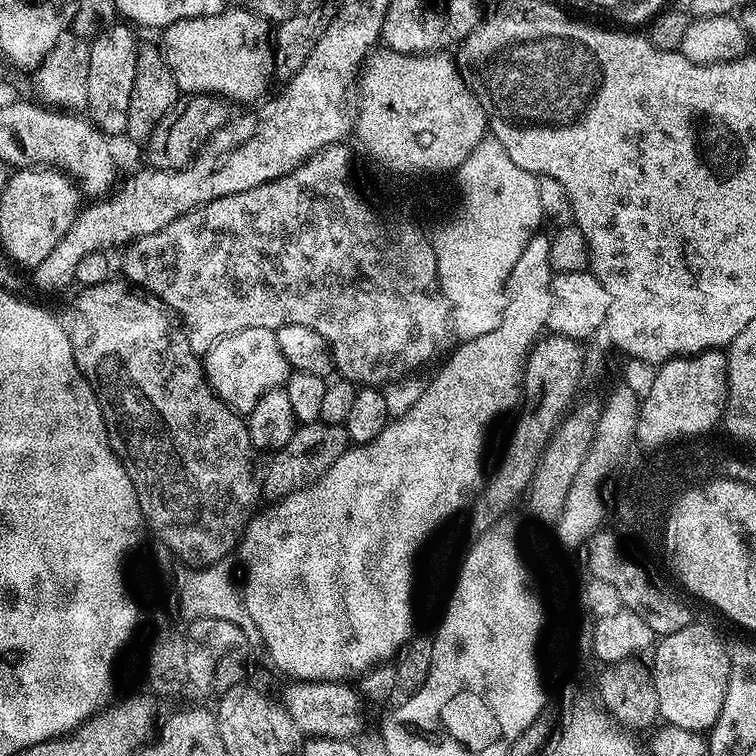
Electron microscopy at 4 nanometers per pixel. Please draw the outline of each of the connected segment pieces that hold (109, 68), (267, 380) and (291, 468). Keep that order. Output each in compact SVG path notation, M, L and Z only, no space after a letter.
M117 22L105 29L90 44L86 116L109 138L123 137L128 130L126 118L130 114L130 94L134 90L134 70L138 51L136 36L131 30L133 31L127 23Z
M251 328L222 336L213 348L208 349L202 363L213 391L241 414L252 412L262 394L281 387L290 375L288 359L282 354L278 338L271 328Z
M304 422L297 427L296 432L286 442L286 446L275 449L271 453L272 461L268 469L262 472L262 494L265 499L275 502L297 492L303 488L310 487L342 454L348 451L350 441L348 431L342 424L325 424L323 422Z

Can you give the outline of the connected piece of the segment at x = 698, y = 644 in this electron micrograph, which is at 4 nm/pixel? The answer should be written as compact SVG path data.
M693 622L682 630L663 637L655 645L652 654L650 671L654 682L654 694L658 694L659 719L665 725L673 724L691 732L703 733L705 730L710 730L716 725L716 719L722 710L722 698L726 698L726 686L730 674L729 649L726 644L724 648L719 634L708 624Z

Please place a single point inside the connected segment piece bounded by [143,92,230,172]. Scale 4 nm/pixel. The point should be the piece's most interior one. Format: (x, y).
(185, 129)

